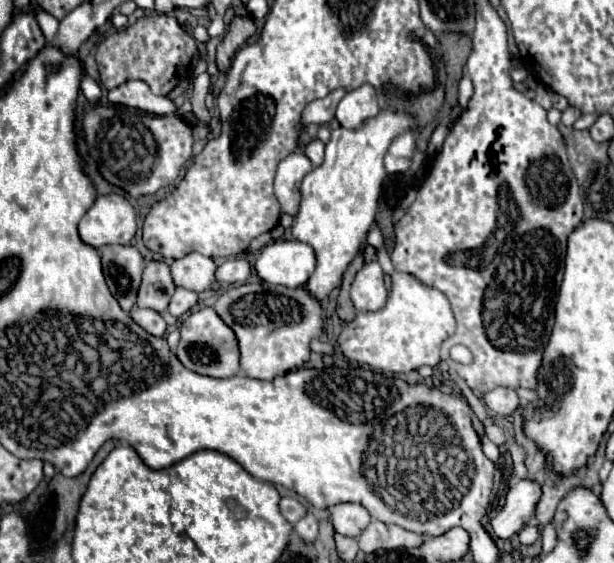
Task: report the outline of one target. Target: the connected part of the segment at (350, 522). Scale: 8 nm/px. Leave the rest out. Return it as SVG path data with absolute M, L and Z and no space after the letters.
M345 502L345 504L335 504L327 508L333 520L333 526L339 534L345 536L359 536L359 532L369 524L371 516L367 508L363 508L357 502Z

